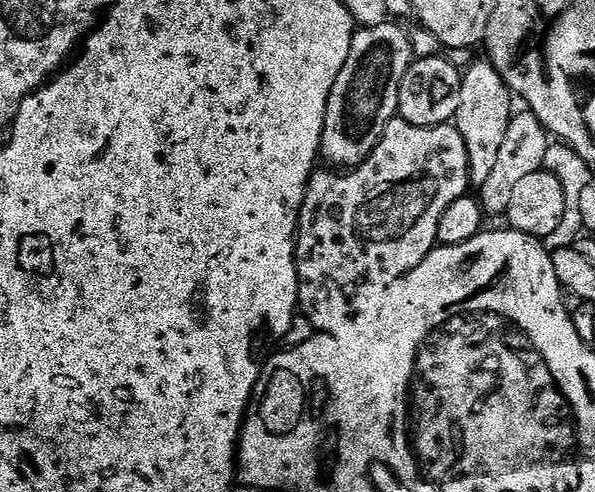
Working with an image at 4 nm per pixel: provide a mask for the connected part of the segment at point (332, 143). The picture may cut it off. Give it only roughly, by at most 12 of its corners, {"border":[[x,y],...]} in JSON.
{"border":[[388,22],[356,31],[321,156],[364,164],[396,119],[416,56]]}

